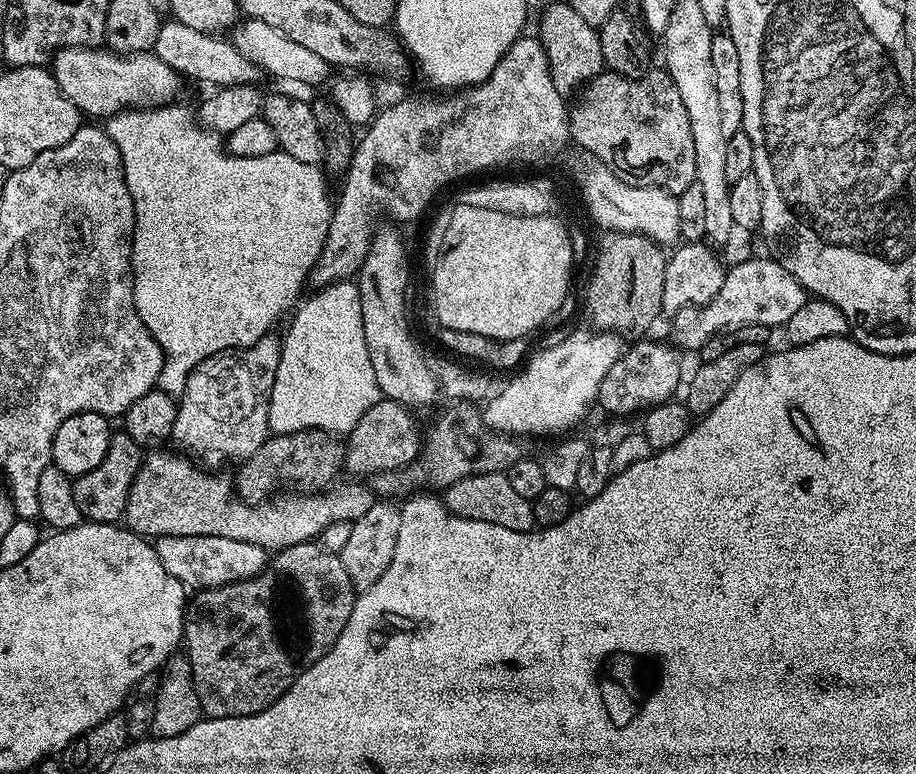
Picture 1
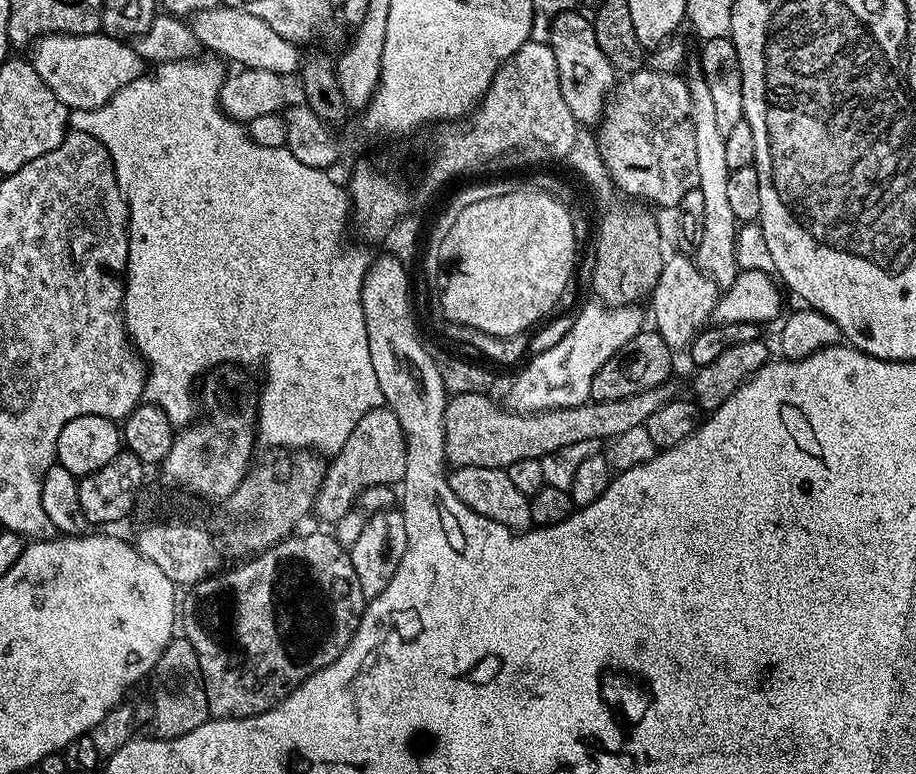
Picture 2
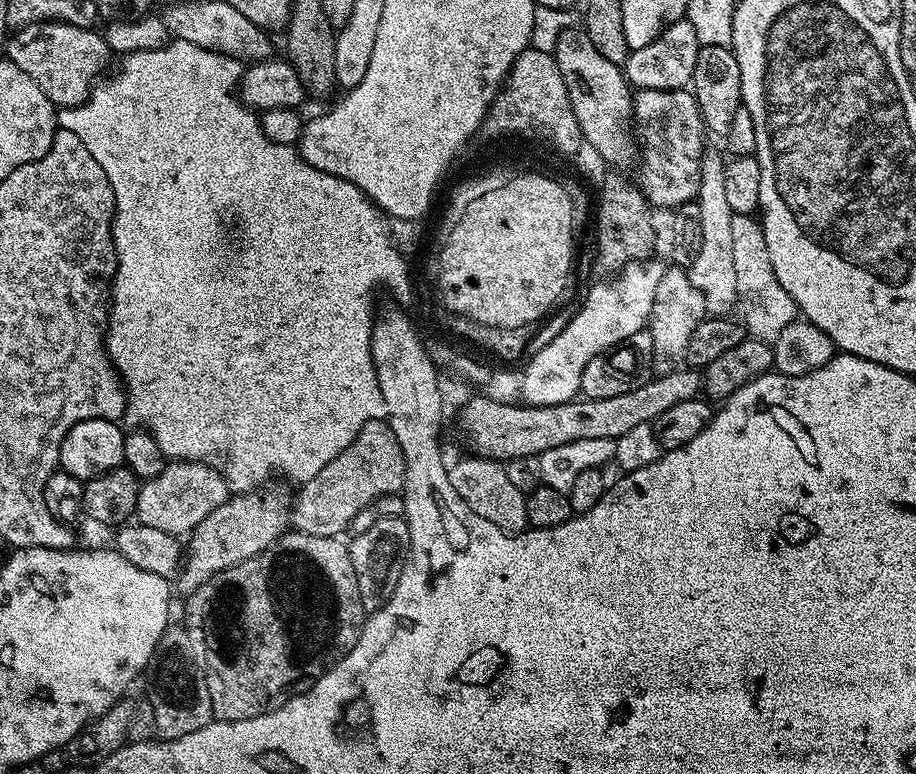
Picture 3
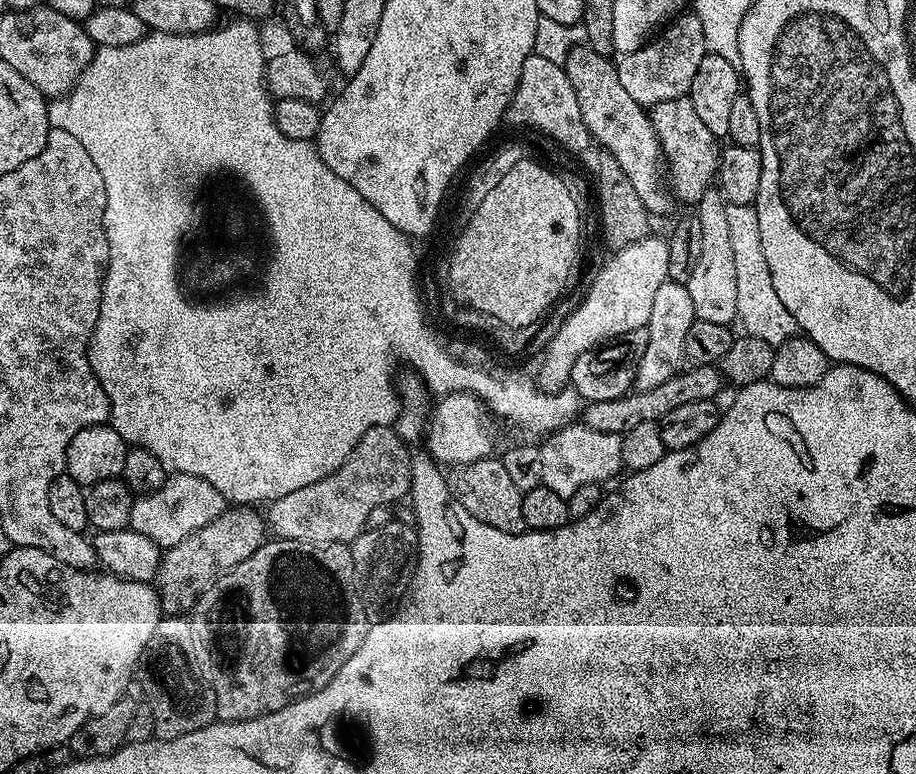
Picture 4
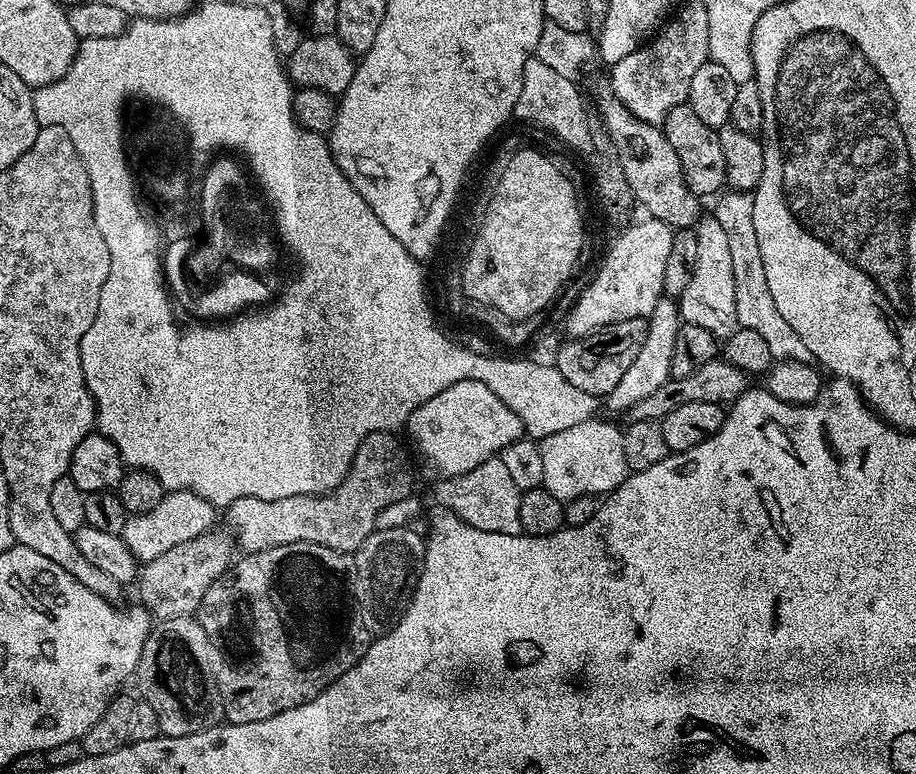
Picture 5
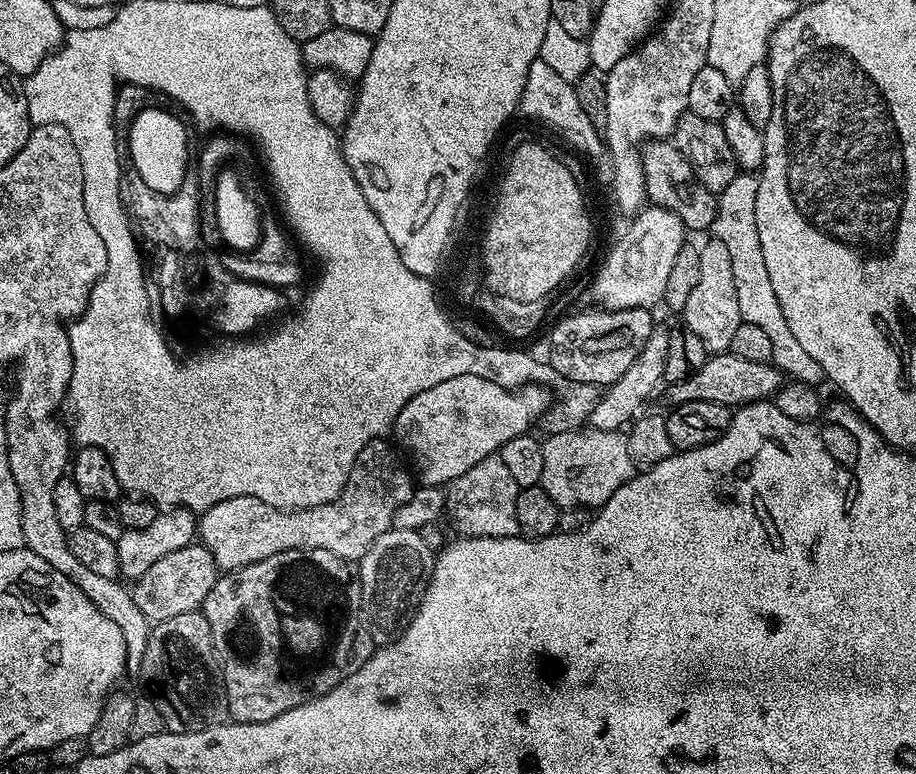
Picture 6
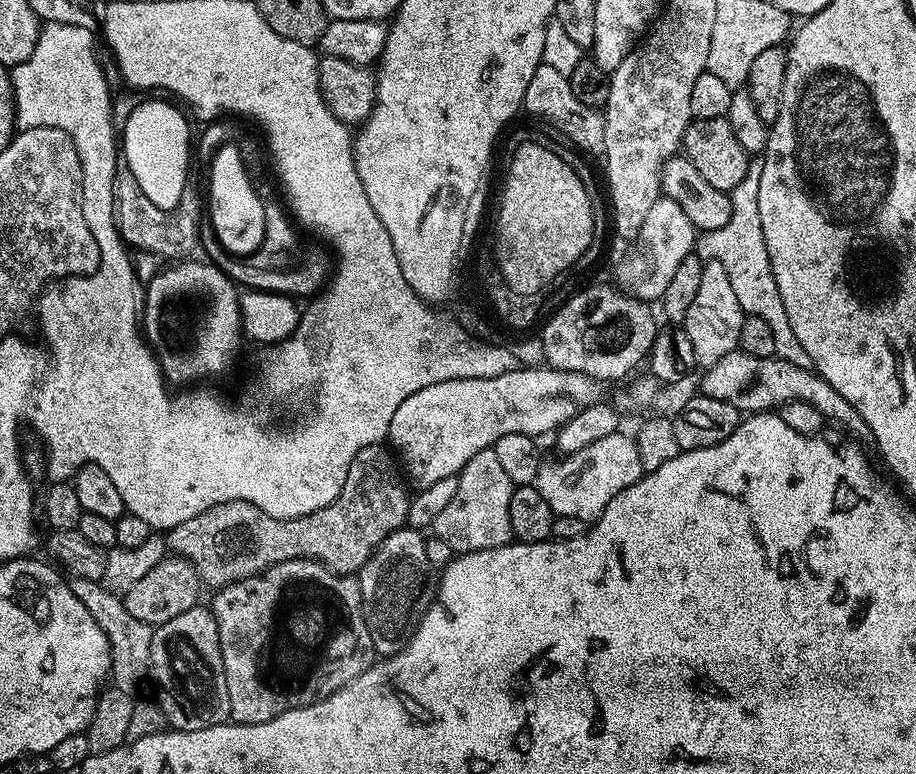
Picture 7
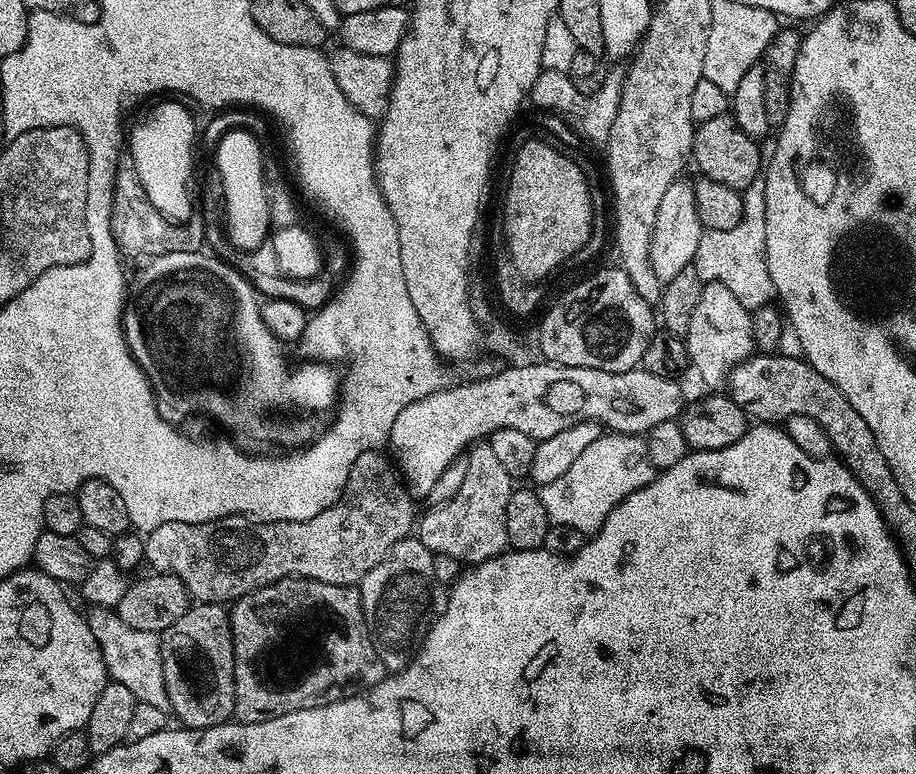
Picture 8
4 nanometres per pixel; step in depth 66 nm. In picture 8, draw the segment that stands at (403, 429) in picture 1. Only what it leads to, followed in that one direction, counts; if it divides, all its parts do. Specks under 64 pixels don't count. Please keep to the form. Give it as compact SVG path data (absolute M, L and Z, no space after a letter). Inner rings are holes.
M373 450L366 454L358 454L358 459L354 461L354 466L348 475L348 481L344 487L344 493L337 498L334 503L322 510L322 514L318 514L314 518L306 518L305 520L266 520L259 521L255 518L246 516L223 516L220 520L211 520L205 524L191 524L190 522L162 522L162 526L158 526L153 532L147 533L144 539L144 558L143 563L152 567L149 568L153 573L163 574L165 576L176 576L184 583L184 588L188 591L189 597L193 601L201 604L222 604L227 605L229 602L235 602L242 599L246 594L250 594L259 588L270 586L279 580L286 580L301 576L302 578L310 578L318 582L330 582L334 586L359 585L360 579L370 570L374 570L374 566L378 566L378 562L382 562L382 558L386 558L389 550L400 540L409 539L411 530L418 520L418 511L414 505L414 497L409 494L405 481L402 479L401 473L394 467L393 461L380 450Z

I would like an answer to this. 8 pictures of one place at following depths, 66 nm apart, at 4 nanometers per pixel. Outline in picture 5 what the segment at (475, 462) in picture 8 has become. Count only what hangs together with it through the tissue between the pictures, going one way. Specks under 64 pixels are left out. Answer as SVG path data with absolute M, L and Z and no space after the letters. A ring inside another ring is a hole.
M493 458L474 466L474 470L466 470L461 476L449 476L443 481L443 503L451 508L462 522L474 526L478 530L490 530L494 534L522 533L522 517L518 515L521 491L514 486L511 475L499 458Z

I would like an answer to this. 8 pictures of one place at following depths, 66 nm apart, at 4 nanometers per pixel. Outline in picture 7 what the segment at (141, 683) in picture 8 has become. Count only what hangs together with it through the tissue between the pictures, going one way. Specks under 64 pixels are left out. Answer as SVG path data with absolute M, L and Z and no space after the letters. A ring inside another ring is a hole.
M95 580L71 581L72 593L90 610L90 618L102 626L102 634L106 634L110 646L110 658L112 659L111 679L121 688L131 689L132 684L142 681L148 674L150 662L150 638L152 637L153 625L146 622L138 622L130 610L126 610L123 599L117 593L105 588L103 583Z

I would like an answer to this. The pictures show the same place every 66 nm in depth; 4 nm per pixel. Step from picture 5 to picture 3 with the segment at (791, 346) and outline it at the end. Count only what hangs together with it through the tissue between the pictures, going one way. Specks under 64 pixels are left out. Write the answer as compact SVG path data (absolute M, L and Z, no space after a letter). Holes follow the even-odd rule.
M733 215L730 227L738 290L743 299L748 299L748 309L742 317L745 333L754 340L775 342L778 334L782 334L782 330L786 330L786 326L798 318L796 303L790 294L786 294L786 290L782 290L782 282L778 282L774 274L774 266L770 266L770 250L766 250L763 223L755 215Z

